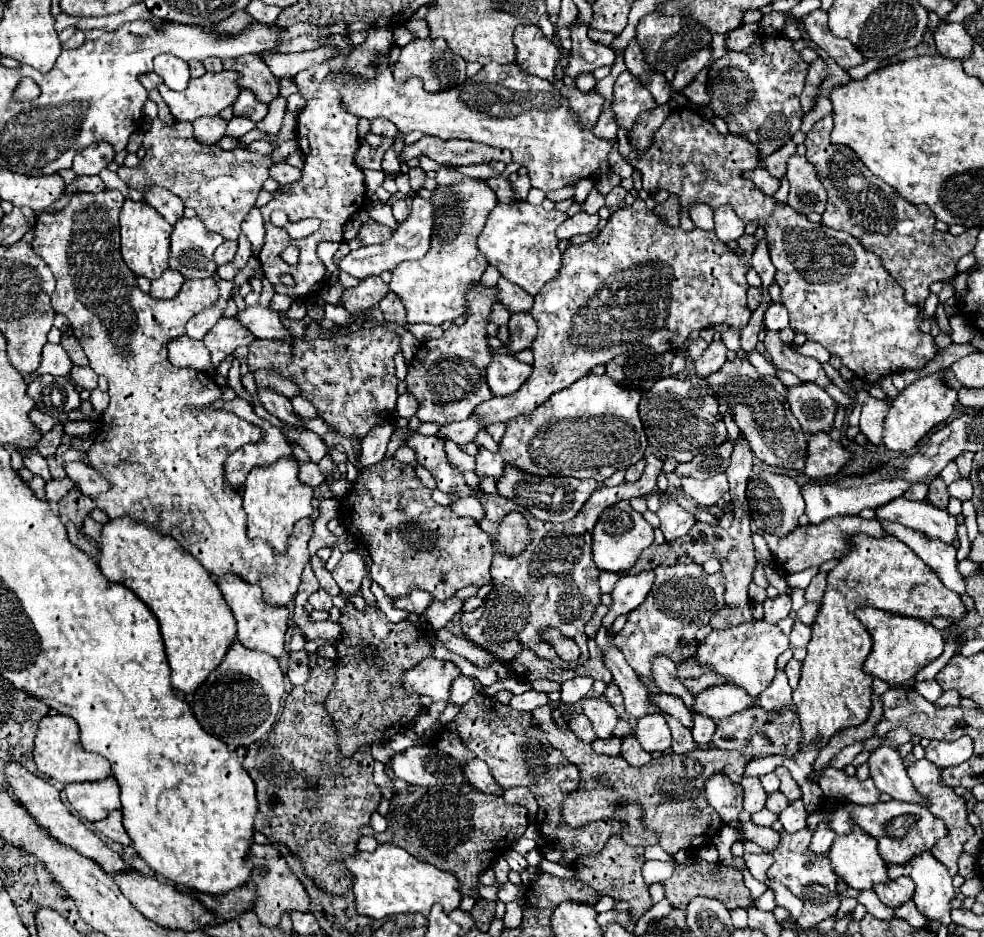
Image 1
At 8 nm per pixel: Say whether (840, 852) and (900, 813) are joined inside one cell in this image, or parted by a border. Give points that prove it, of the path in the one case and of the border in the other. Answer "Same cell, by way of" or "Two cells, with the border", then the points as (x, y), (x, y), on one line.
Two cells, with the border (836, 836), (848, 836), (854, 827), (859, 827), (860, 831), (863, 831), (866, 835), (871, 836), (871, 838), (877, 841), (877, 850), (886, 866)

